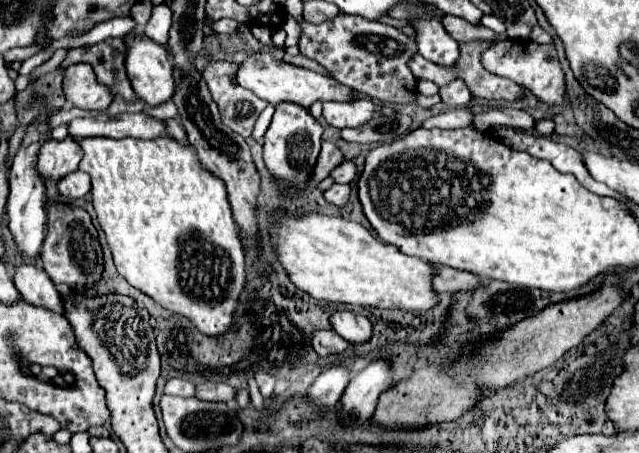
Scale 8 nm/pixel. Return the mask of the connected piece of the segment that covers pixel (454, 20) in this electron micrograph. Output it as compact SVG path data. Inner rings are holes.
M445 16L441 22L443 22L445 30L449 32L449 36L453 40L457 40L459 44L507 40L507 34L493 34L493 30L489 30L485 26L479 26L479 24L469 24L467 20L463 20L459 16Z

